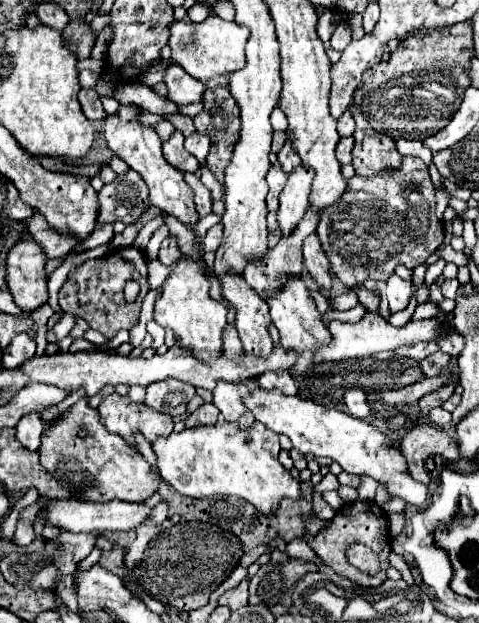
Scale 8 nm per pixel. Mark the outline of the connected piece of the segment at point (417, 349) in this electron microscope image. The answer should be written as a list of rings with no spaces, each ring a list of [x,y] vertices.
[[[420,342],[417,345],[410,346],[402,346],[395,349],[393,352],[396,356],[410,356],[414,360],[420,362],[430,354],[439,350],[436,342]]]

